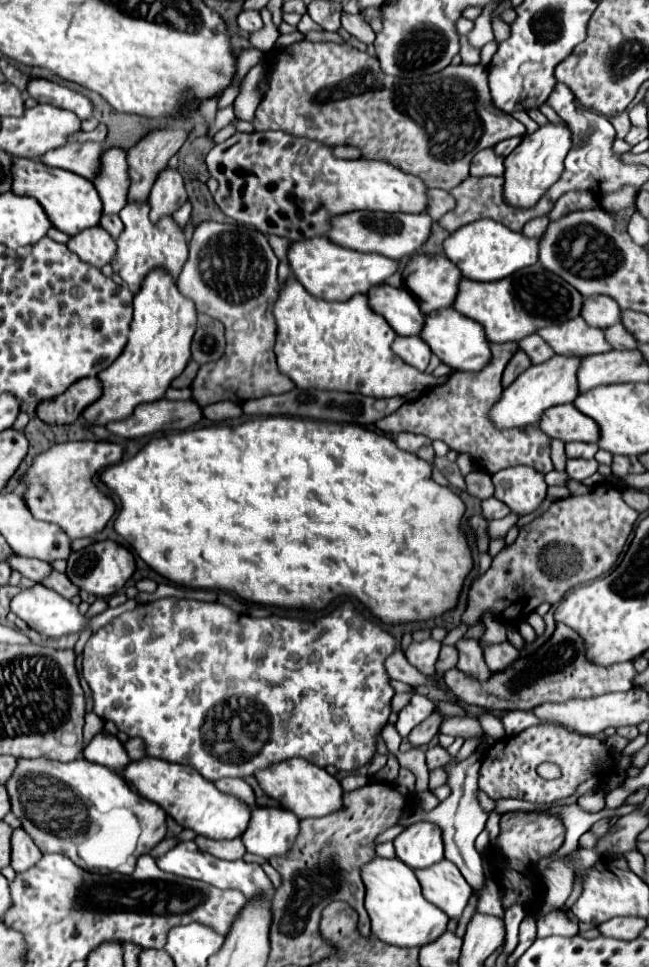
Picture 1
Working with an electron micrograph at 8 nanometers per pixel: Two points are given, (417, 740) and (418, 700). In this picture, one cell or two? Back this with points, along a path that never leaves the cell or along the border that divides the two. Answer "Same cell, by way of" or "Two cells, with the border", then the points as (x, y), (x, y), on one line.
Two cells, with the border (406, 738), (419, 723), (430, 717), (436, 709)

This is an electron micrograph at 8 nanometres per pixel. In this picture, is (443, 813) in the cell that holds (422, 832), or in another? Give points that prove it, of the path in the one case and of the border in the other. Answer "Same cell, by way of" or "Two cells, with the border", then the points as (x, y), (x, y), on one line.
Two cells, with the border (406, 828), (409, 825), (412, 825), (416, 822), (431, 822), (435, 825), (438, 825), (442, 831), (445, 858)

